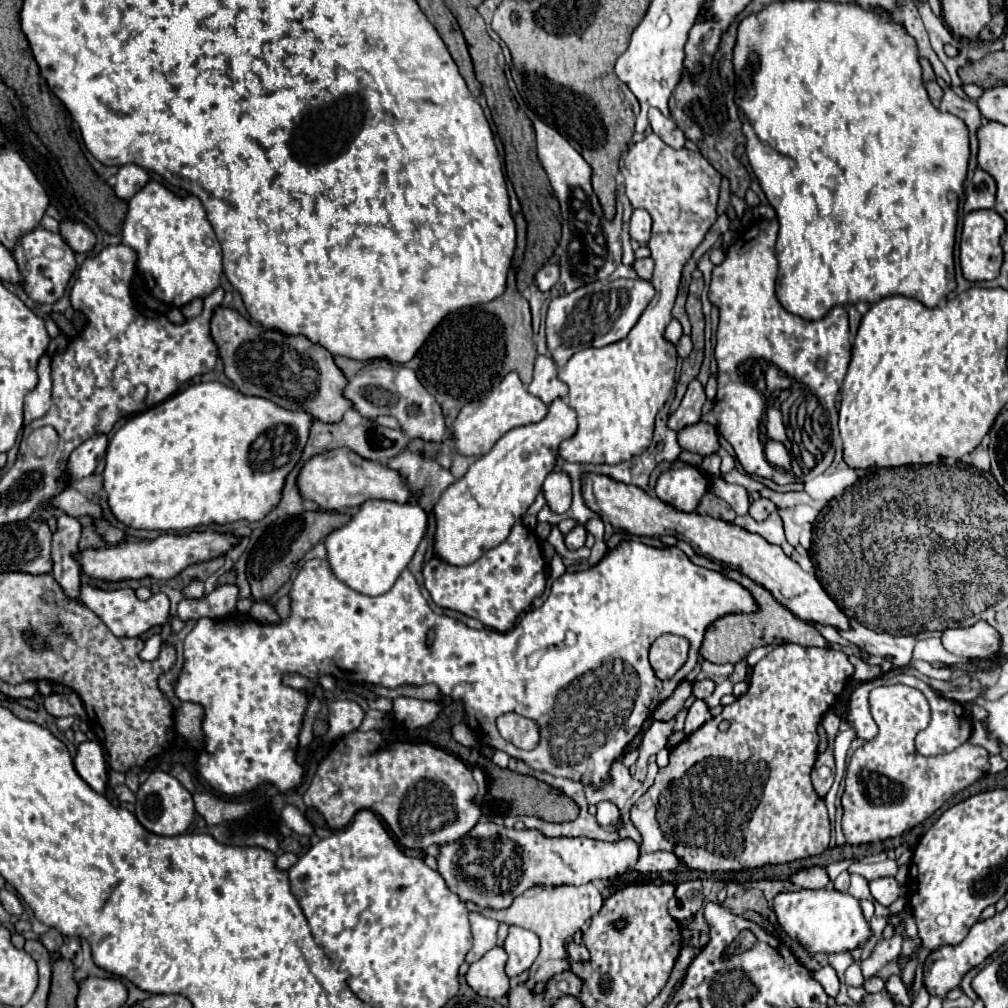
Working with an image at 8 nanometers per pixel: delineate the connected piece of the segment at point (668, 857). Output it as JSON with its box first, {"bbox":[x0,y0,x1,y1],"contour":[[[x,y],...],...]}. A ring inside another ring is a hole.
{"bbox":[633,852,685,874],"contour":[[[641,852],[633,870],[645,874],[645,872],[663,872],[663,870],[685,870],[685,866],[671,852],[655,852],[655,854]]]}

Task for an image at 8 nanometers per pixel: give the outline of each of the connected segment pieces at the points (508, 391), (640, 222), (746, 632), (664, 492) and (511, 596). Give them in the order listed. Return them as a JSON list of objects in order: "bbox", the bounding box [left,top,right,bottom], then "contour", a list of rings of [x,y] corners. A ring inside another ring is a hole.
[{"bbox":[453,372,547,456],"contour":[[[509,372],[497,386],[493,386],[491,392],[483,400],[469,402],[461,408],[453,432],[455,432],[455,450],[465,456],[483,456],[493,448],[493,444],[509,430],[527,426],[533,422],[541,422],[547,416],[547,404],[541,404],[537,396],[531,396],[521,382],[517,372]]]},{"bbox":[631,210,651,242],"contour":[[[633,210],[631,216],[631,238],[637,242],[647,242],[651,236],[651,216],[645,210]]]},{"bbox":[690,555,829,664],"contour":[[[695,555],[690,560],[699,566],[711,568],[711,570],[721,570],[725,572],[731,580],[739,582],[741,586],[745,586],[747,590],[753,592],[757,604],[759,604],[759,612],[757,614],[727,614],[719,620],[715,620],[707,632],[705,632],[705,640],[701,646],[701,656],[709,662],[715,664],[737,664],[741,662],[751,650],[759,648],[759,646],[769,646],[769,644],[781,644],[781,642],[793,642],[793,644],[801,644],[801,646],[817,646],[817,648],[829,648],[829,642],[817,632],[817,628],[813,624],[807,624],[803,620],[799,620],[797,616],[793,616],[785,606],[777,604],[777,600],[773,600],[773,596],[769,596],[769,592],[765,592],[765,588],[761,588],[759,584],[753,584],[753,580],[749,580],[747,576],[741,576],[741,572],[733,572],[733,570],[723,570],[717,562],[713,562],[704,556]]]},{"bbox":[655,466,707,512],"contour":[[[693,466],[663,472],[657,480],[655,494],[659,500],[673,504],[683,512],[695,512],[701,496],[707,492],[707,478]]]},{"bbox":[423,524,545,632],"contour":[[[515,524],[505,542],[487,550],[473,564],[453,566],[439,556],[433,556],[431,562],[427,562],[423,568],[423,578],[425,588],[437,606],[461,612],[493,630],[507,632],[513,628],[517,616],[543,594],[545,562],[537,536],[523,524]]]}]

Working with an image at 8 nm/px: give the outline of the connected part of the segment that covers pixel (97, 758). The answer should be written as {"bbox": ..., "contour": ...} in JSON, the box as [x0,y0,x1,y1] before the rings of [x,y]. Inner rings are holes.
{"bbox":[75,740,107,794],"contour":[[[85,740],[77,746],[75,754],[75,770],[77,774],[99,794],[105,792],[107,786],[107,762],[103,748],[97,740]]]}

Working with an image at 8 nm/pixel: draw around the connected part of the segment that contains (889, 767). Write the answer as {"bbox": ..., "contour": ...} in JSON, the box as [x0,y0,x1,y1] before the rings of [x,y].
{"bbox":[841,684,989,844],"contour":[[[905,684],[881,686],[875,688],[869,696],[873,720],[879,726],[879,734],[869,740],[863,748],[855,750],[845,776],[845,792],[841,798],[843,804],[843,834],[849,844],[867,844],[877,840],[887,840],[901,836],[913,826],[927,820],[935,810],[939,810],[953,794],[981,780],[989,770],[989,752],[981,746],[965,742],[961,748],[941,754],[941,756],[921,756],[915,748],[915,737],[926,728],[931,720],[931,710],[925,696]]]}

